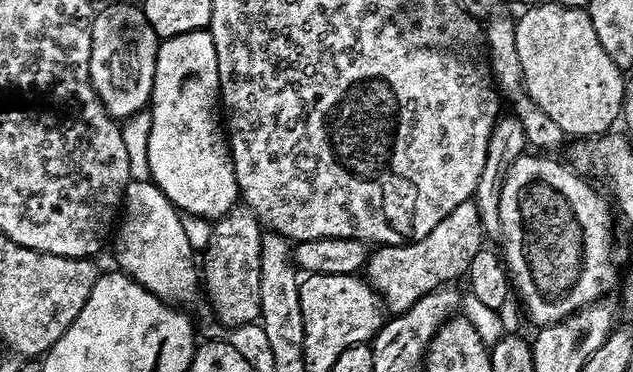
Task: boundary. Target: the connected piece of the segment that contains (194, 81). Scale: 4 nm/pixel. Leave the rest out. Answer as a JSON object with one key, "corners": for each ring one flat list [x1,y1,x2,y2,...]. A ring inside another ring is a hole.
{"corners":[[207,29,189,31,185,35,160,40,149,112,150,180,184,214,192,213,198,217,218,219,234,209,240,200,239,184,231,158,231,146,225,143,224,134,221,132,217,47,213,47,213,35]]}

